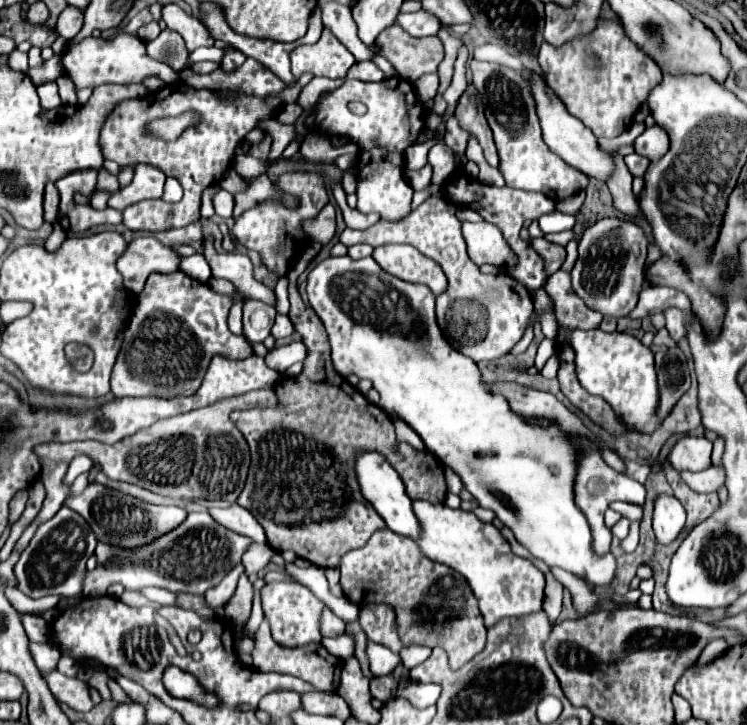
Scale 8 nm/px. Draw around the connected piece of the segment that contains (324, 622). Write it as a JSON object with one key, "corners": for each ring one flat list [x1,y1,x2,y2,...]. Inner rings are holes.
{"corners":[[330,608,322,610,322,618,320,618,320,632,322,636,340,636,346,630,344,620,340,620]]}

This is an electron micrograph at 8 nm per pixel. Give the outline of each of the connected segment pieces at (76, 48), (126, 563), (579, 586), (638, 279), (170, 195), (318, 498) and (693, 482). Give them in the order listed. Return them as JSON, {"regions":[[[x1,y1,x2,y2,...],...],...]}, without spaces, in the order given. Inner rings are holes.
{"regions":[[[118,34,112,40,88,36,88,38,84,38,84,40,76,42,76,44,68,42,66,50,62,52,62,66,64,66,64,72,68,76,72,76,72,82,74,82,74,86,78,90,80,88,96,88,100,84,142,82,146,76,154,74,154,70,158,70,158,76,166,84,172,84,174,80,180,78,170,66,148,58,144,42,138,36,134,36,134,34]],[[190,512,176,530,156,538,148,546,136,550,116,550,114,546,98,544,98,566,92,572,86,570,84,574,84,596,104,596,108,586,114,582,120,582,126,590,160,586,172,592,204,594,208,588,216,586,224,574,240,564,240,558,250,544,252,538,220,526,208,512]],[[550,568,550,572,556,576,556,580,560,580,570,590,572,604,576,612,580,612,580,616,586,616,598,608,598,596,586,586,586,582,582,582,580,578,574,578,574,574,568,574,566,570,560,570,560,568]],[[602,218,586,228,578,242,578,260,570,272,574,292,584,304,604,316,622,318,634,310,638,294,644,288,644,262,648,238,644,230,620,218]],[[168,178,166,180,166,186,164,186,164,194,162,194,162,200,164,202,178,202,182,198,182,186,176,178]],[[314,242,304,254,296,256,290,264,290,320,294,324,294,330,302,334,304,344,308,346,308,358,304,360,304,370,294,378,282,378,276,384,276,394,280,400,278,408,254,408,254,410,240,410,232,412,230,420,236,424,236,428,244,434,248,446,250,446,250,470,248,480,238,496,238,504,252,512,254,518,262,524,266,532,268,544,278,550,294,550,300,558,312,562,320,568,336,568,340,564,340,558,354,548,360,548,368,542,368,538,384,528,384,520,376,514,376,510,368,504,368,500,362,498,362,492,358,490,358,480,354,472,354,460,358,450,374,450,386,456,386,460,394,466,394,470,400,474,406,494,410,498,428,500,432,504,442,504,446,498,446,480,444,480,444,466,432,452,420,452,414,450,406,442,396,442,394,424,390,414,386,414,376,404,368,402,366,396,358,392,358,388,350,386,340,374,334,370,330,360,330,346,328,346,328,334,316,316,312,308,308,308,298,290,296,290,296,278,306,270,308,260,314,258,314,254,320,250,320,246]],[[722,466,708,468,704,472,680,472,682,480,698,494,708,494,708,492,718,492,724,486,726,474]]]}

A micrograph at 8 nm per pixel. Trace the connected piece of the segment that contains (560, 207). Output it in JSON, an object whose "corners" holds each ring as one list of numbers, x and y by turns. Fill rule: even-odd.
{"corners":[[582,190,580,194,574,194,572,198,566,198,564,202,556,202,556,210,566,212,566,214,576,214,580,210,582,202,584,202,584,196,586,196,586,192]]}

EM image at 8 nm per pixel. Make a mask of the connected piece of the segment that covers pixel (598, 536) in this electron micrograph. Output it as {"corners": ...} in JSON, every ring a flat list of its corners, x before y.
{"corners":[[572,434,572,438,580,438,580,442,584,442,584,446,588,446,588,454,584,454,584,458,580,458,580,466,576,468,576,488,574,488,576,490,576,506,580,506,582,514,590,522,592,548,598,554,606,554,606,552,610,552,610,542,612,542,612,540,608,540,608,530,604,526,604,512,606,512,608,504,614,500,624,500,624,502,632,502,632,504,642,506,644,498,646,498,646,490,640,482,612,470,602,460,602,454,594,442,588,442,588,438,578,436,578,434]]}

